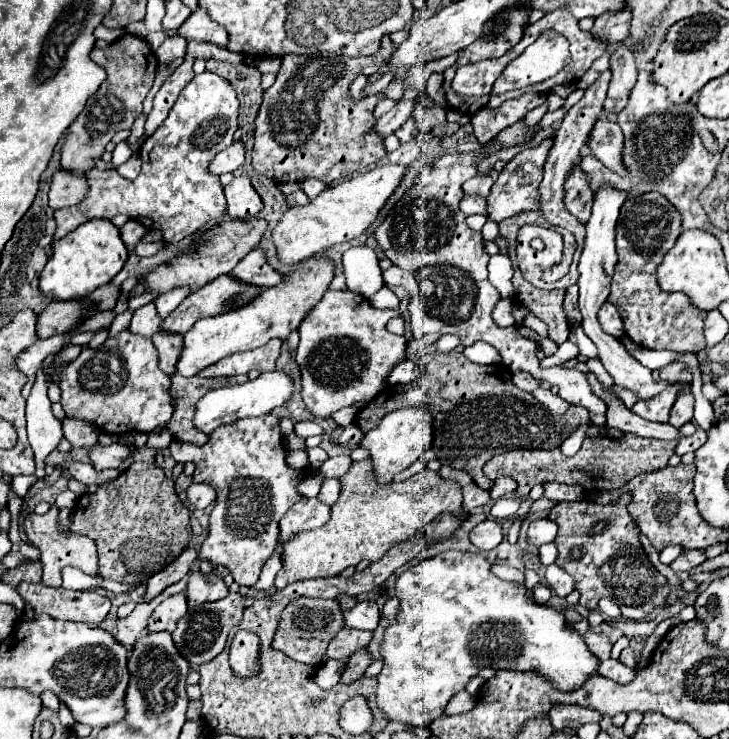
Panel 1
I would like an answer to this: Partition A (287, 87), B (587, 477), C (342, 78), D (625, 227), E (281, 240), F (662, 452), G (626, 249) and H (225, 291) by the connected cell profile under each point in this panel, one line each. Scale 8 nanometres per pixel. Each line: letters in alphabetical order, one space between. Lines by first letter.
A C
B F
D G
E
H

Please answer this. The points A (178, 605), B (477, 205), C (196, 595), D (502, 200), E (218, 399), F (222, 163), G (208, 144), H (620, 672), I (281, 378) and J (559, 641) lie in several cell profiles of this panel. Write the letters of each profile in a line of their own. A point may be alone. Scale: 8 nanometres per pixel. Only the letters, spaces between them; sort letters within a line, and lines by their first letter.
A
B
C
D
E I
F
G
H
J

